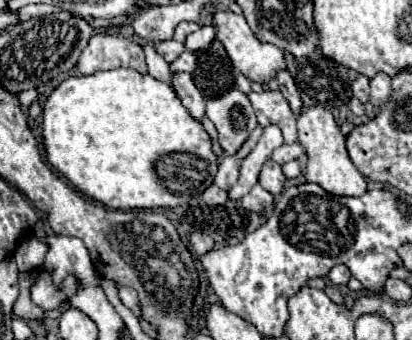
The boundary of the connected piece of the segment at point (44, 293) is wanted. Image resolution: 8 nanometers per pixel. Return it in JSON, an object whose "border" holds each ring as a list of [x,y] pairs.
{"border":[[[41,270],[37,274],[37,282],[31,286],[31,298],[43,310],[51,310],[51,308],[57,308],[61,302],[67,302],[67,298],[77,290],[77,286],[79,286],[79,280],[73,274],[69,274],[63,282],[63,288],[55,290],[51,282],[51,274],[47,270]]]}

